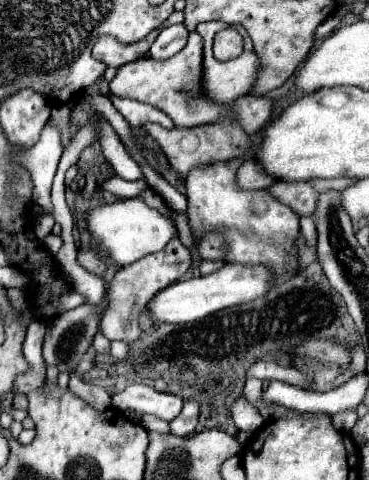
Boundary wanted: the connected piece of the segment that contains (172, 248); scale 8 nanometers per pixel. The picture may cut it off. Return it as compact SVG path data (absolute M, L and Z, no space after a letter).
M174 238L162 252L156 252L152 256L144 256L138 262L122 268L114 280L110 282L110 288L106 292L106 312L100 322L100 332L108 340L122 340L126 344L132 344L140 338L140 326L138 326L138 314L146 308L148 300L152 300L152 294L160 292L160 288L166 288L174 284L188 268L190 268L190 250L180 242L180 238Z

